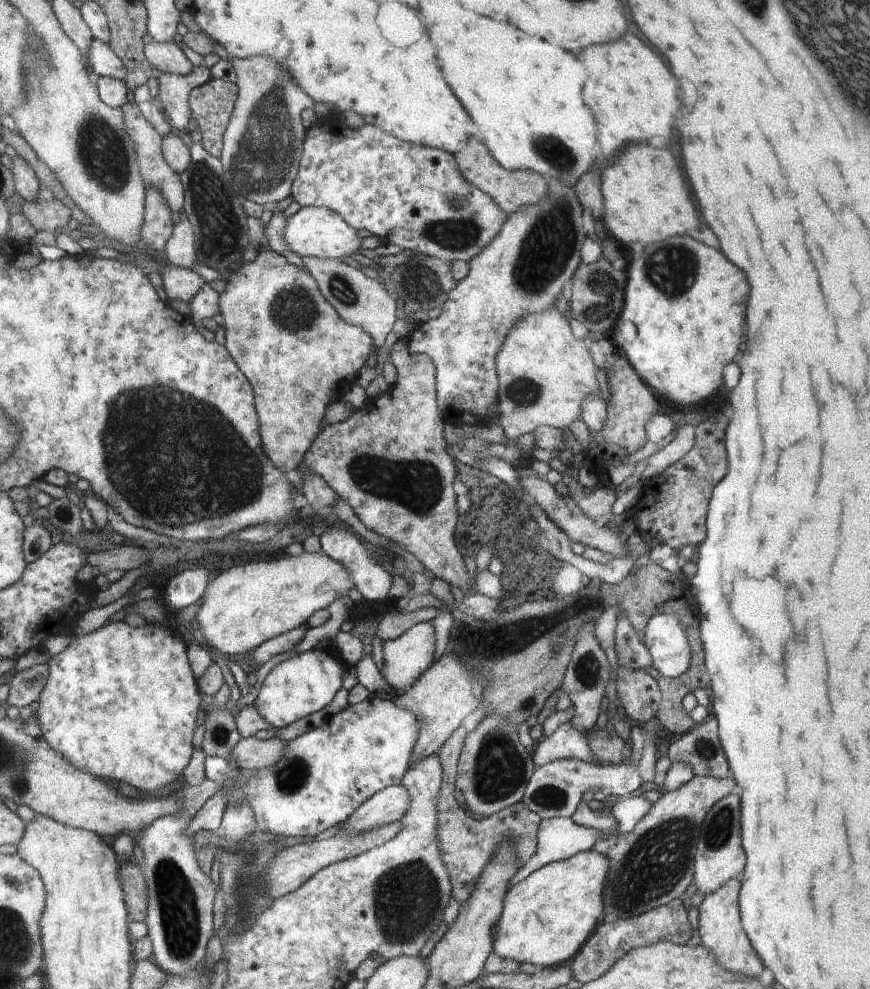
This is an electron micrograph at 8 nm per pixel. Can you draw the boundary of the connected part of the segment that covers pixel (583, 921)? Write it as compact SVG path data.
M586 850L570 858L545 864L531 872L524 880L515 883L504 900L502 914L497 925L498 934L494 937L494 950L500 958L514 962L528 962L538 968L552 968L570 960L587 944L590 934L595 932L598 920L604 914L604 889L610 874L612 860L598 850Z

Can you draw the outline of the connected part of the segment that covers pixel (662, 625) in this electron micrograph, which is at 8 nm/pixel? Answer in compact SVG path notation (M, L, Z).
M655 614L646 626L643 643L660 676L678 678L690 668L690 636L675 614Z

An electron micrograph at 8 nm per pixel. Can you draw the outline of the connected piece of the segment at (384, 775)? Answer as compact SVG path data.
M370 696L360 703L348 704L337 714L326 716L320 726L287 741L284 756L270 768L254 770L252 778L244 784L236 784L240 772L237 768L232 768L232 762L228 758L222 756L207 756L207 778L222 784L223 788L230 786L234 789L230 794L229 804L236 804L238 800L248 802L254 812L256 831L306 838L343 823L379 790L400 785L411 766L411 756L418 742L418 720L412 710L404 710L404 706L400 704L394 706L392 700L372 700Z

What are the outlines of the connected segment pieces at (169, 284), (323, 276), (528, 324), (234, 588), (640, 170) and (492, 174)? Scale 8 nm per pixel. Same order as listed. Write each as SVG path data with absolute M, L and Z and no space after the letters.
M178 266L172 267L162 277L163 288L168 294L169 301L192 302L200 293L200 290L209 284L208 280L202 274L198 274L196 270Z
M306 256L302 258L305 270L309 271L319 285L323 297L338 311L340 318L363 327L372 335L378 344L384 345L385 338L390 334L396 322L398 306L394 298L386 292L386 288L378 280L370 280L362 270L342 262L340 259L322 259Z
M556 306L544 312L528 314L512 329L506 344L498 356L499 373L499 424L510 440L517 440L524 434L532 434L540 426L551 426L568 431L574 420L580 419L584 398L594 398L600 392L598 368L592 360L588 346L578 340L568 322L560 316Z
M323 551L286 556L279 560L259 561L235 566L216 577L208 587L207 595L198 613L204 636L213 647L211 651L223 657L238 656L258 649L263 642L286 634L307 622L317 610L326 609L335 599L348 596L354 588L351 571L342 562L336 562Z
M646 144L628 146L620 152L612 168L604 168L600 192L603 194L604 226L616 240L627 245L640 242L648 246L658 240L662 242L672 236L682 236L700 224L680 164L666 148L656 150Z
M472 138L464 146L463 150L455 154L459 163L459 169L463 173L463 177L468 182L475 184L480 190L491 195L495 202L508 214L514 214L518 210L522 210L524 206L535 205L545 198L548 194L547 179L532 170L506 170L488 151L488 148L477 139Z

